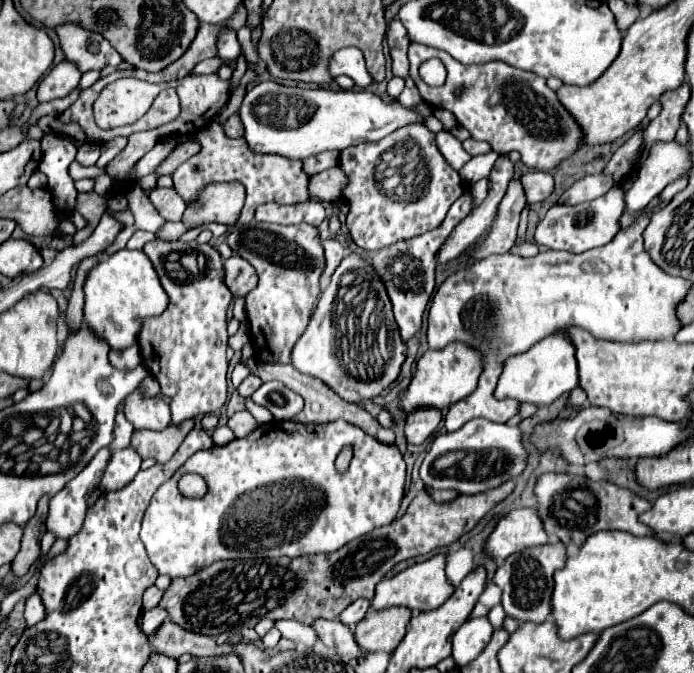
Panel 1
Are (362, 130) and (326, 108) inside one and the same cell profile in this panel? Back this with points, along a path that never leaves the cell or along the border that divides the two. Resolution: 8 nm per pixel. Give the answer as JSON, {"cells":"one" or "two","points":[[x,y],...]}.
{"cells":"one","points":[[341,120]]}

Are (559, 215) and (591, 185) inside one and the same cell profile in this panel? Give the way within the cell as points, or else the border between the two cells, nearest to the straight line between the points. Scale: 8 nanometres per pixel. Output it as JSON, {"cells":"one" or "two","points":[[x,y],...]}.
{"cells":"two","points":[[557,205],[574,207],[584,202],[591,202],[609,192],[613,187]]}

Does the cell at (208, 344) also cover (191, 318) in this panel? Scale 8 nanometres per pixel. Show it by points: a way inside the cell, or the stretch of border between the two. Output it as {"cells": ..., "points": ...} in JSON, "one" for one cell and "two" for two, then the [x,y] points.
{"cells":"one","points":[[198,332]]}

